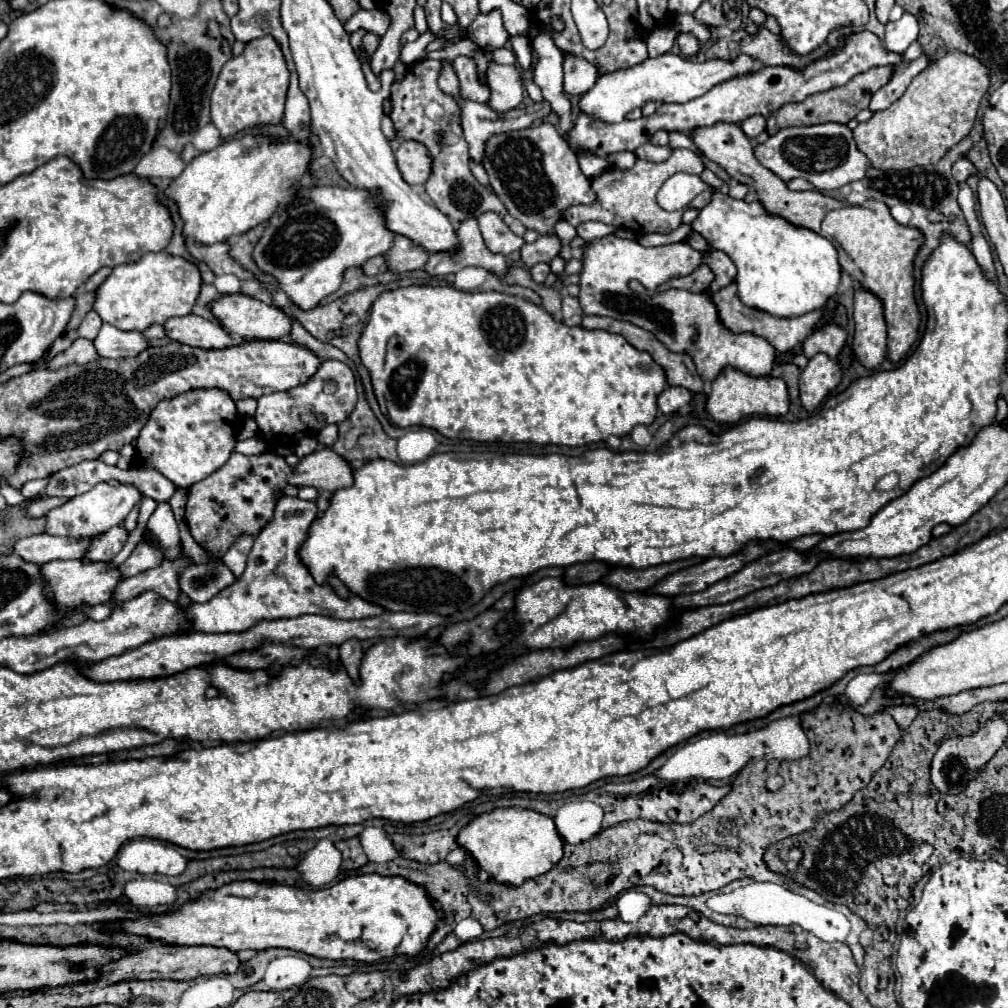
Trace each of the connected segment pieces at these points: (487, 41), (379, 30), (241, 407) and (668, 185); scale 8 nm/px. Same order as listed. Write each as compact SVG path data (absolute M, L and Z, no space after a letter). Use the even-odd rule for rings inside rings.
M498 9L488 15L480 13L466 31L468 31L468 37L480 49L486 49L486 51L494 51L498 47L504 47L506 41L510 39L508 31L502 25L502 15L498 13Z
M360 9L358 13L355 13L343 24L344 29L349 35L360 28L372 31L376 35L384 35L388 25L390 25L390 15L384 9L372 9L372 11Z
M242 399L236 403L236 411L242 415L242 417L252 417L254 411L256 411L256 399Z
M676 173L658 191L658 205L666 211L684 209L704 189L706 183L698 175Z

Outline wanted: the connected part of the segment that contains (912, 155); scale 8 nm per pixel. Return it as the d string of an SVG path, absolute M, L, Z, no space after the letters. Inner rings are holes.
M946 53L918 77L888 109L874 113L852 131L856 147L868 157L870 167L902 171L916 165L938 163L944 153L960 143L972 129L978 103L988 91L988 69L972 55Z

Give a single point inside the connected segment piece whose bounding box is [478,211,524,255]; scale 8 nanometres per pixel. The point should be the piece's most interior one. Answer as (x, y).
(499, 239)

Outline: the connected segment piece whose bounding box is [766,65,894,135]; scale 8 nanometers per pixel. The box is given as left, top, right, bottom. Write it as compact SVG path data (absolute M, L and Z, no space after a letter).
M886 65L886 67L872 67L856 77L852 77L852 81L848 81L842 87L824 91L824 93L816 93L812 97L806 97L800 103L788 103L782 109L774 111L768 117L768 135L774 135L776 129L784 129L784 127L800 127L800 125L818 125L818 123L848 123L850 119L854 119L858 115L858 111L868 107L868 95L878 91L884 83L888 83L888 79L892 77L894 67Z

